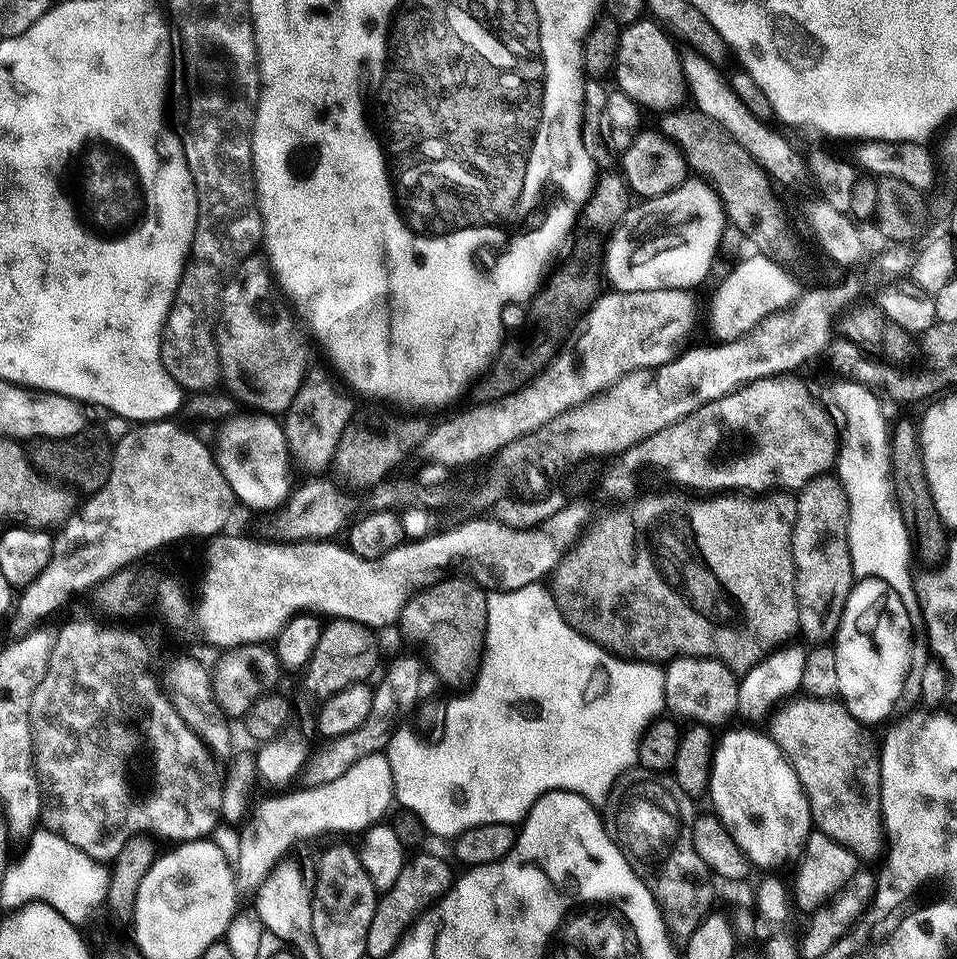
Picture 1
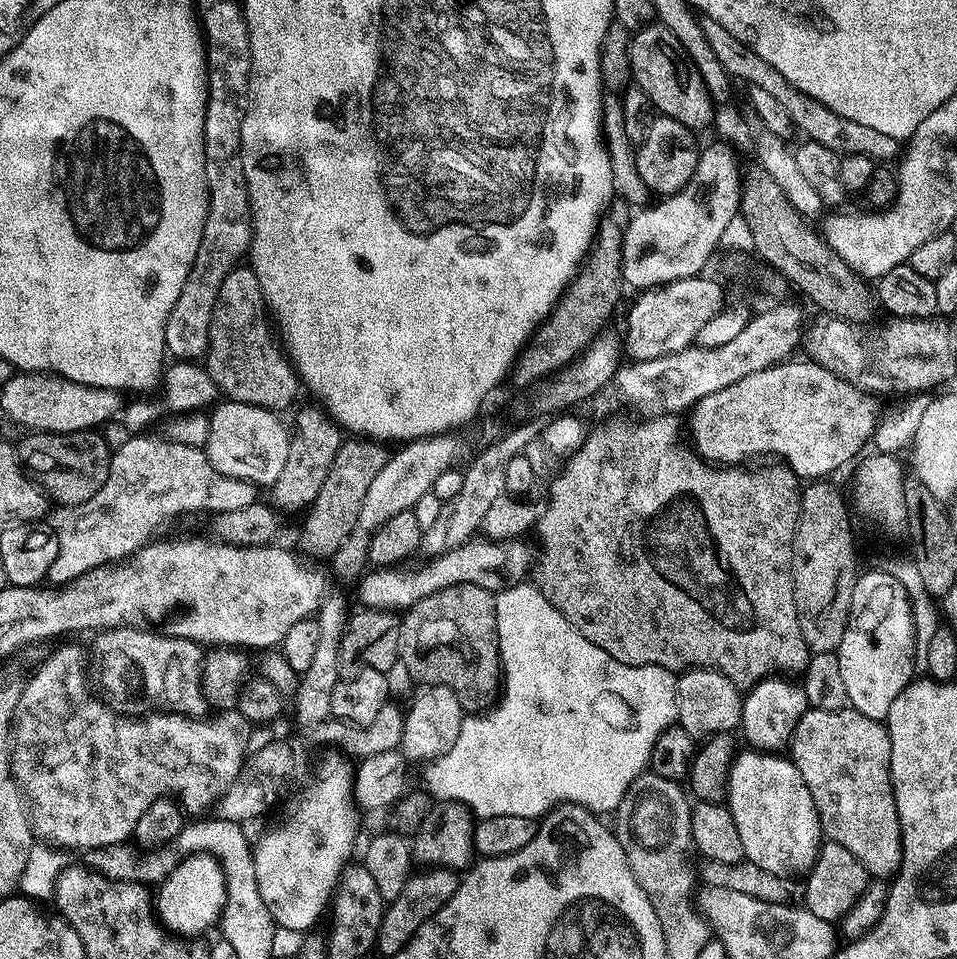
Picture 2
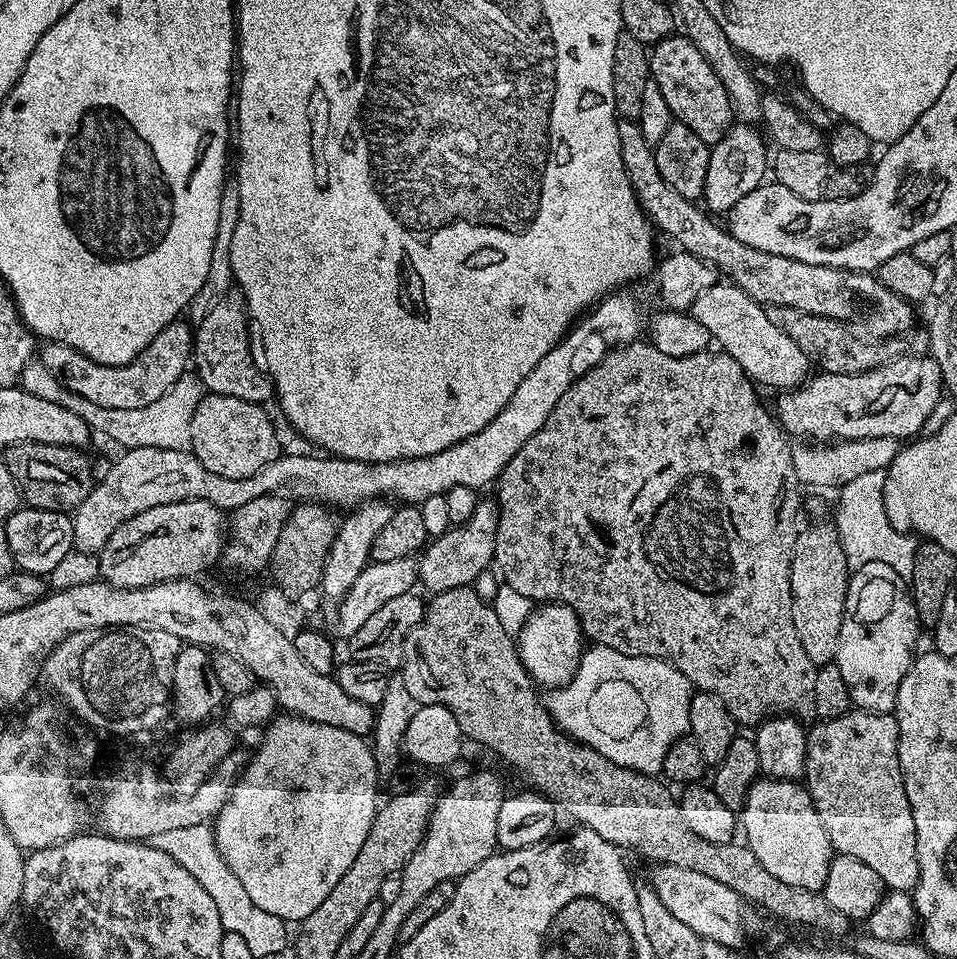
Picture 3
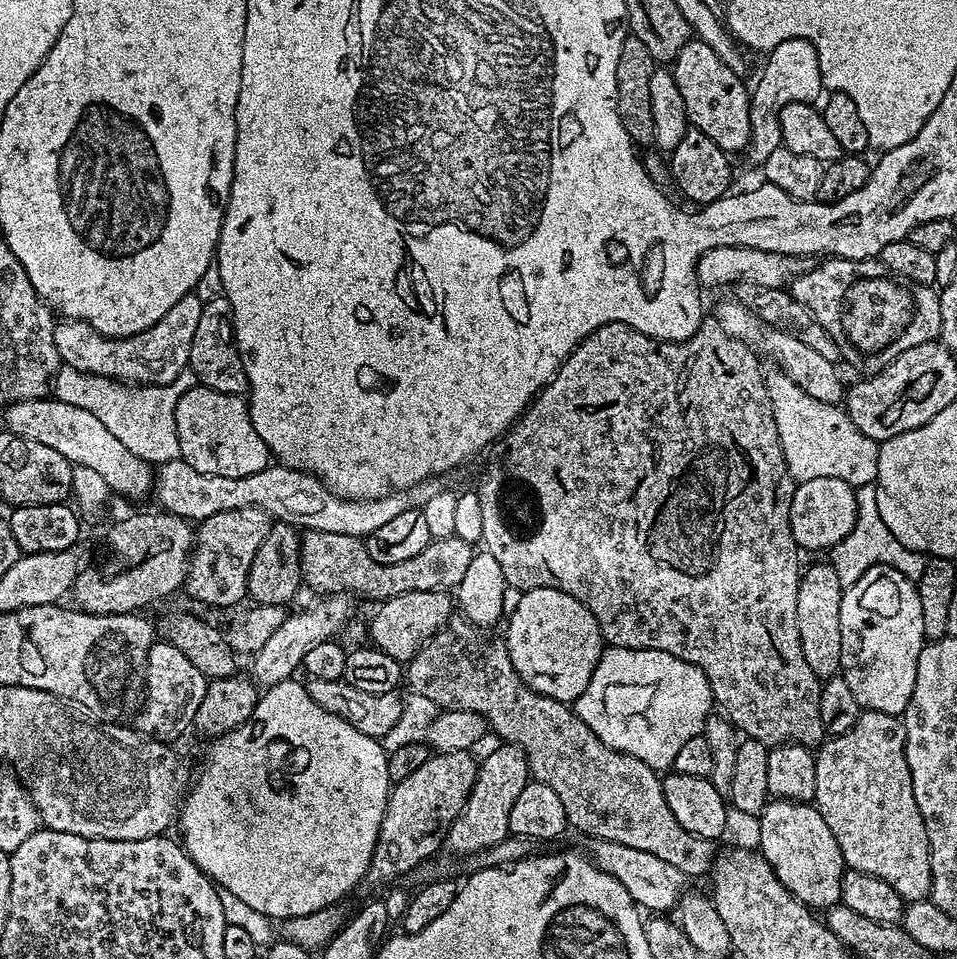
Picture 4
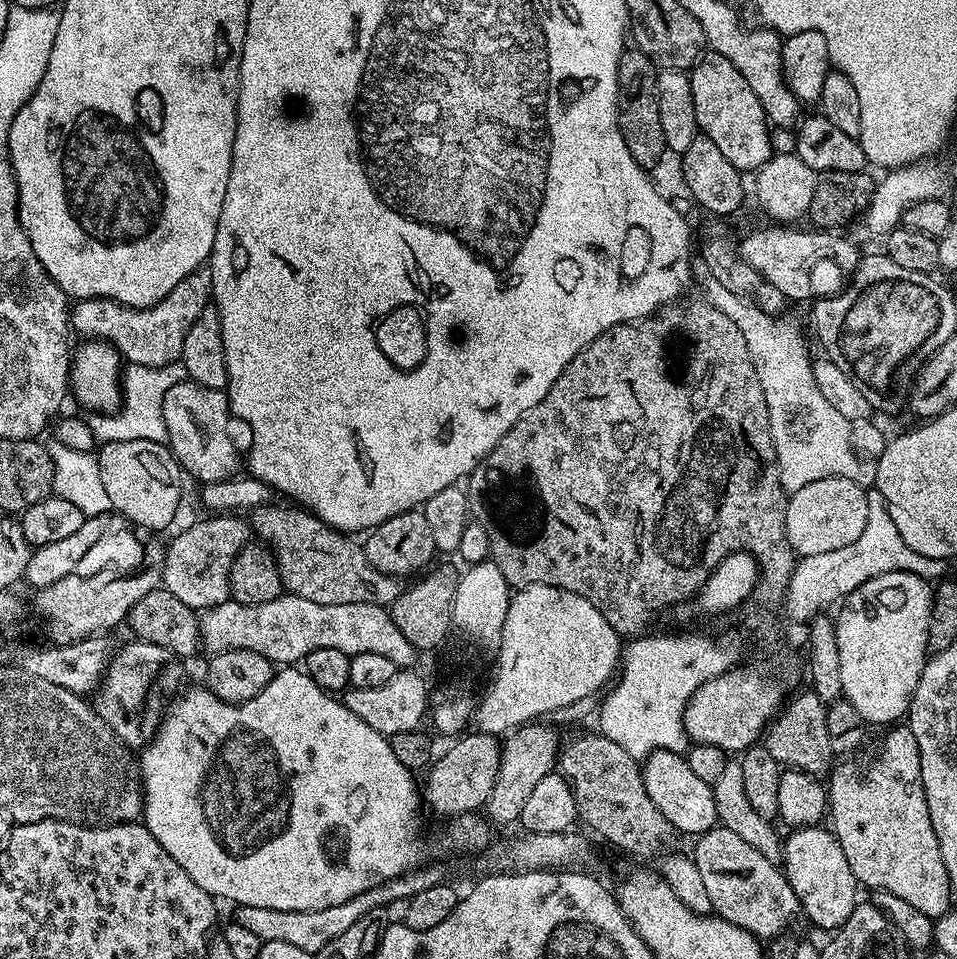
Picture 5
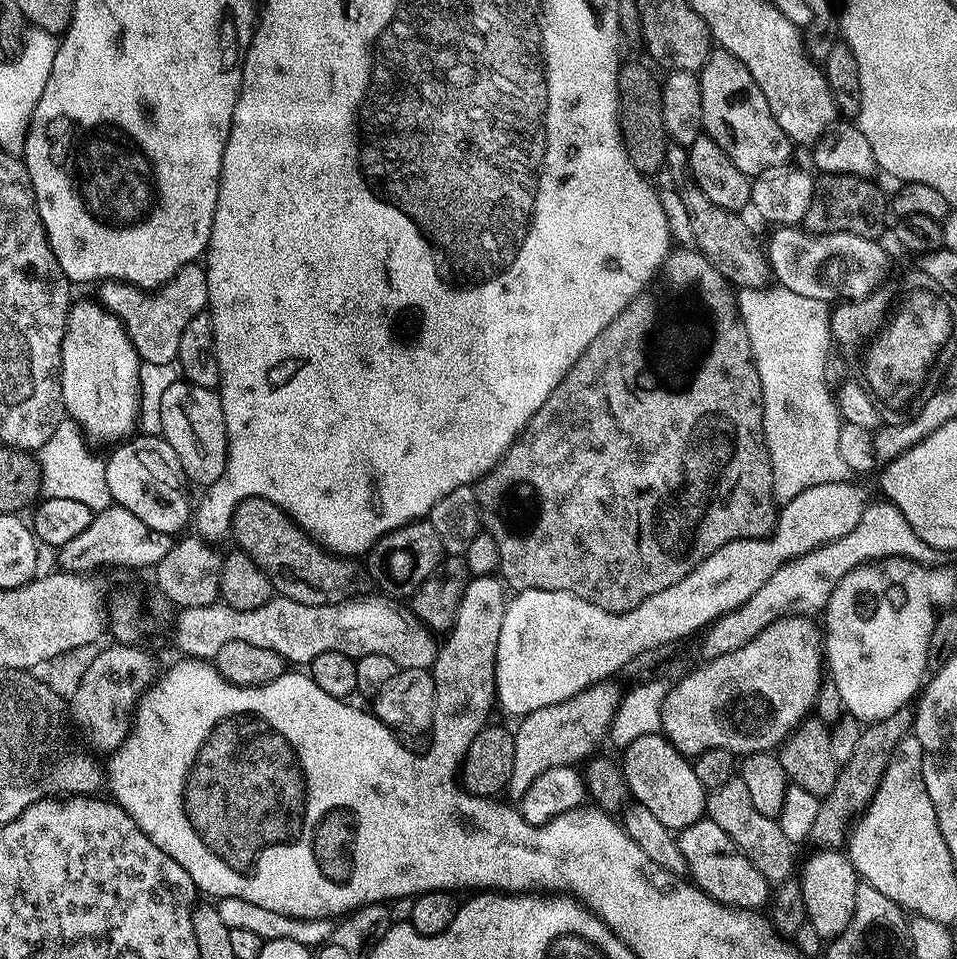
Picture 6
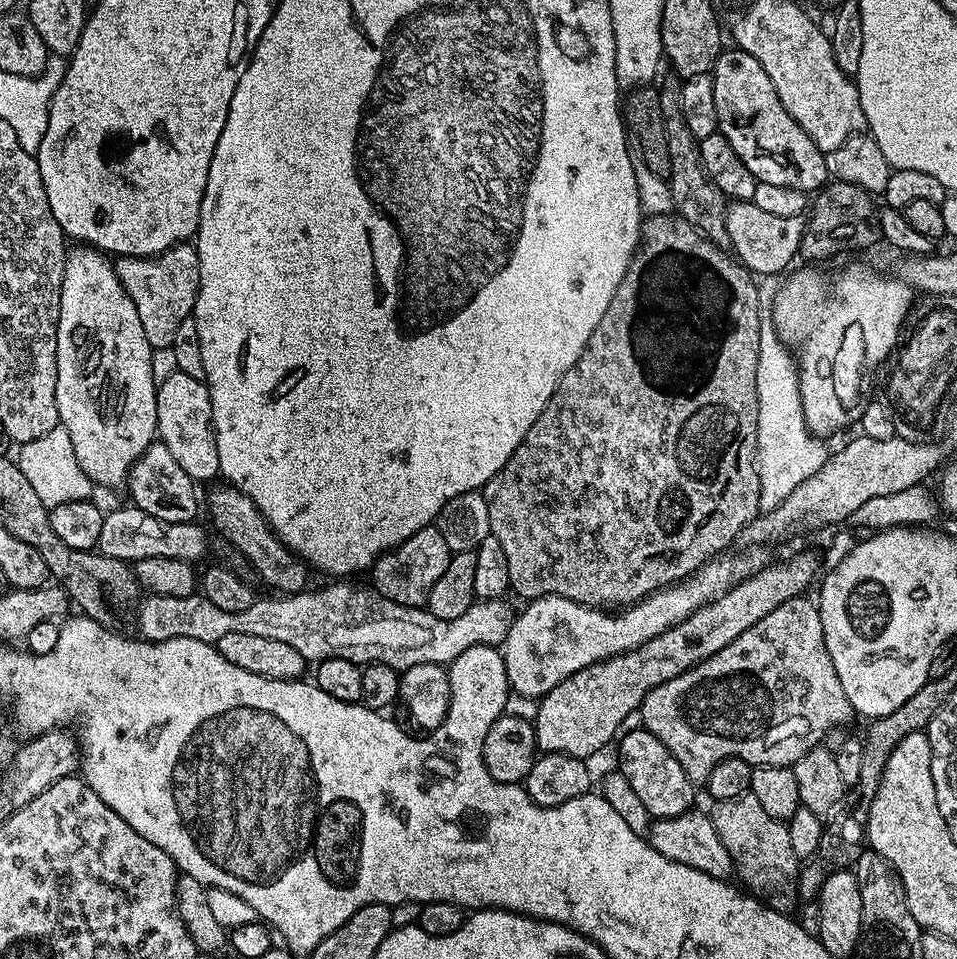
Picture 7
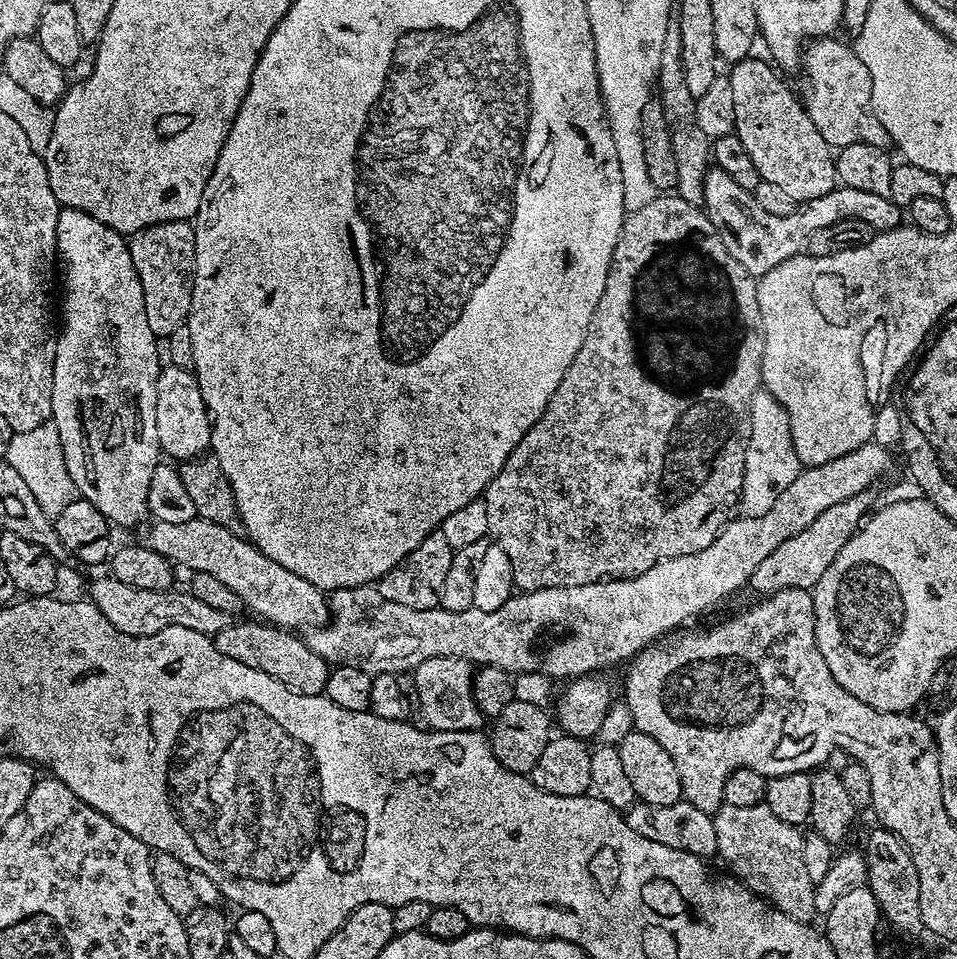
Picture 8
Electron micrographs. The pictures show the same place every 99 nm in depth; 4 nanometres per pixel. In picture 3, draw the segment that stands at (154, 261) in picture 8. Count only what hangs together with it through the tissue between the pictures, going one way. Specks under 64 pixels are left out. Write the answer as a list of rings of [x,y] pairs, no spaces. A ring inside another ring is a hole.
[[[173,322],[160,331],[158,338],[142,350],[142,354],[134,357],[129,364],[123,364],[117,368],[111,368],[105,364],[95,364],[90,358],[86,358],[78,350],[74,350],[65,344],[53,344],[51,342],[39,349],[38,360],[45,368],[60,380],[64,387],[74,394],[86,398],[86,402],[94,402],[94,406],[106,406],[110,410],[138,410],[138,406],[150,406],[150,402],[162,398],[174,382],[178,382],[180,376],[185,375],[192,358],[191,327]]]

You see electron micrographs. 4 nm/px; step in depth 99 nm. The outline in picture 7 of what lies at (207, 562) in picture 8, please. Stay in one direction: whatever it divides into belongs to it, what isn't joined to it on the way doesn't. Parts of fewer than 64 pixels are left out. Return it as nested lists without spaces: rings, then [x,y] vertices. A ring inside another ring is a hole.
[[[135,506],[116,508],[105,515],[102,522],[102,534],[98,552],[112,559],[135,562],[142,558],[178,558],[189,562],[197,562],[204,556],[208,548],[208,536],[199,528],[199,523],[162,522]]]

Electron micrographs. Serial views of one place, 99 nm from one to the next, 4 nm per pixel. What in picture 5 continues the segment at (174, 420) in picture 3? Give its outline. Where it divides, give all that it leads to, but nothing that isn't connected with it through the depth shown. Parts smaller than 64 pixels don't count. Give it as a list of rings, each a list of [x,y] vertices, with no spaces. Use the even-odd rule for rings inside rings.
[[[179,362],[167,364],[161,368],[128,364],[122,372],[122,410],[115,414],[104,414],[99,417],[96,432],[110,440],[145,440],[146,442],[168,443],[166,418],[162,418],[162,402],[170,386],[178,386],[188,379],[186,366]]]

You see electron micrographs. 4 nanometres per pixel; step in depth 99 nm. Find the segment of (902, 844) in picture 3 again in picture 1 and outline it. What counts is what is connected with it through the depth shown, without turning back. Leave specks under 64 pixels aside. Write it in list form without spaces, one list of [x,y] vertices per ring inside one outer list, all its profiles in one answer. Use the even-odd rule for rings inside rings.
[[[811,698],[789,699],[787,703],[771,717],[770,725],[771,724],[772,729],[770,729],[770,735],[772,741],[780,747],[782,754],[789,760],[792,764],[792,768],[798,774],[798,782],[802,786],[802,790],[808,799],[815,831],[826,834],[830,838],[834,838],[838,843],[846,845],[847,848],[855,854],[857,861],[879,861],[886,848],[886,837],[884,835],[884,819],[882,818],[882,802],[880,801],[880,753],[878,751],[877,741],[872,741],[872,736],[868,733],[871,731],[869,731],[865,725],[859,724],[850,714],[850,710],[846,710],[843,703],[836,698],[830,700],[813,700]]]

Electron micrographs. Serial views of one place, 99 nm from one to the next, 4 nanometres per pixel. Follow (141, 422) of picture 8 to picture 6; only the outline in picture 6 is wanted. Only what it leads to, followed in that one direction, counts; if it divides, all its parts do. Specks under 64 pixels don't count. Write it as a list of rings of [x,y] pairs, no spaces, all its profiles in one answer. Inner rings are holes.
[[[84,300],[68,309],[60,359],[60,389],[65,413],[75,420],[85,437],[111,445],[129,439],[137,431],[142,416],[141,363],[124,324],[102,303]]]

